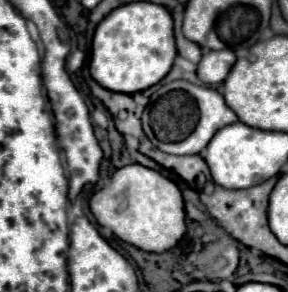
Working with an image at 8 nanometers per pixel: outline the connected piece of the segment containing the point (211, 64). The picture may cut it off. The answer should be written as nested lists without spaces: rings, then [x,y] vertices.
[[[204,50],[202,60],[198,64],[200,82],[204,82],[204,84],[220,84],[228,76],[234,62],[236,62],[236,54],[230,52],[230,50],[222,50],[222,52]]]

